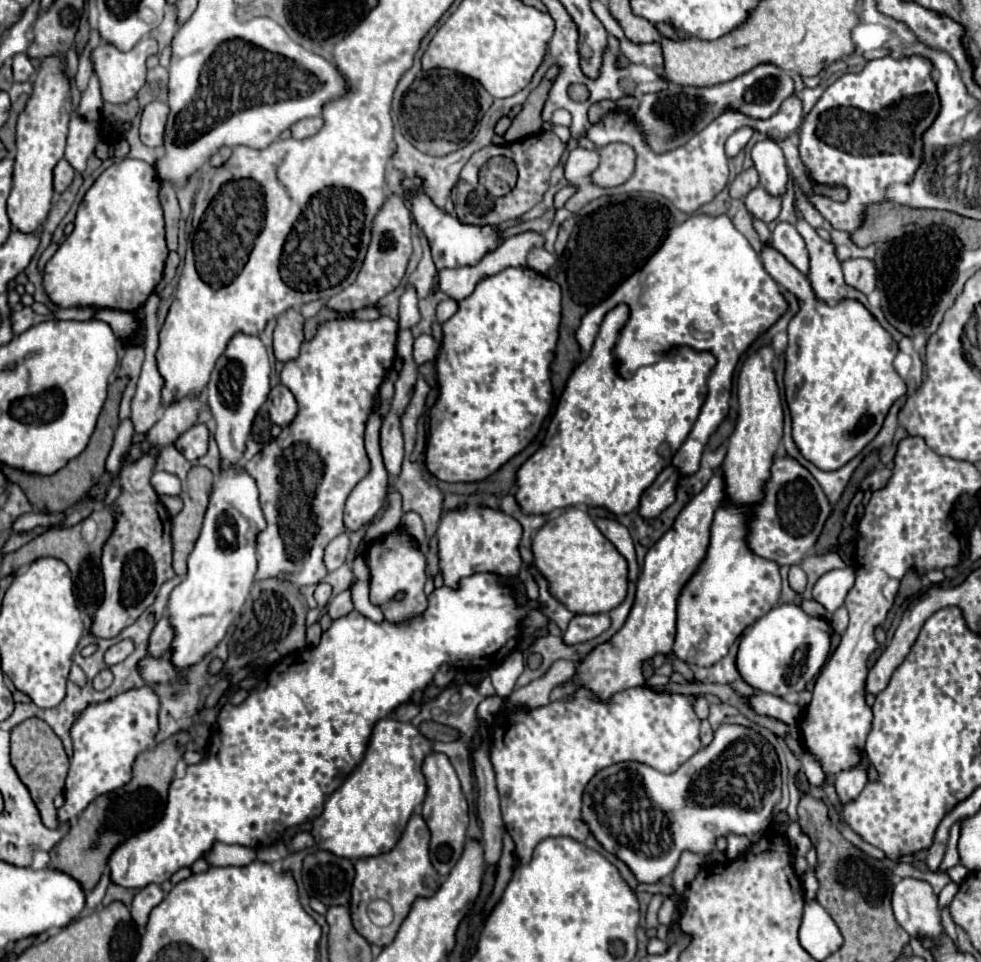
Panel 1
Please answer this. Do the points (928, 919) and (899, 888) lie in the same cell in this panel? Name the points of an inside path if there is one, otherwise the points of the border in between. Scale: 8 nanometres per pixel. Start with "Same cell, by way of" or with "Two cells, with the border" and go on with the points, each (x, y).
Same cell, by way of (918, 889)

